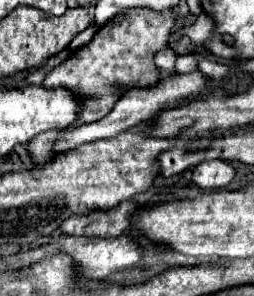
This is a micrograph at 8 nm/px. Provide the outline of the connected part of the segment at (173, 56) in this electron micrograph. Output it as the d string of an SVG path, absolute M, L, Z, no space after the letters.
M164 48L156 54L156 66L166 72L176 72L176 60L178 60L178 54L172 48Z

